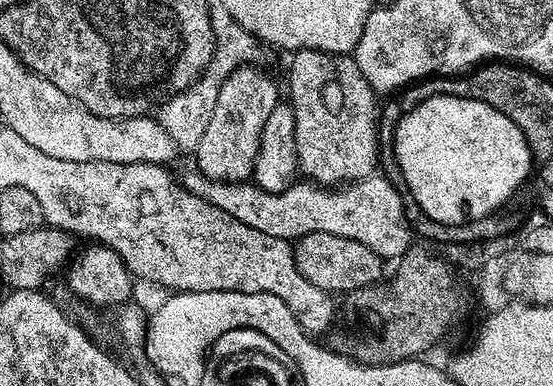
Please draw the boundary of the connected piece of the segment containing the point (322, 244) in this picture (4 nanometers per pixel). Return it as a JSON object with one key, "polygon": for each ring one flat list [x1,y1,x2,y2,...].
{"polygon":[[315,231,314,234,304,235,298,240,293,252,302,276,329,294,345,294,352,289,380,282,385,277,386,262,383,257,374,254,369,247,363,246,360,242,342,238,341,235]]}

